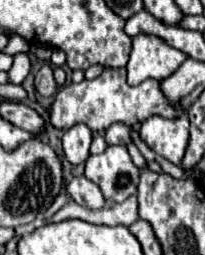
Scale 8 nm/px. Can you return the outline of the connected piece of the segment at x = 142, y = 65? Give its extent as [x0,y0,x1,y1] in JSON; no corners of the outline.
[127,36,185,86]

